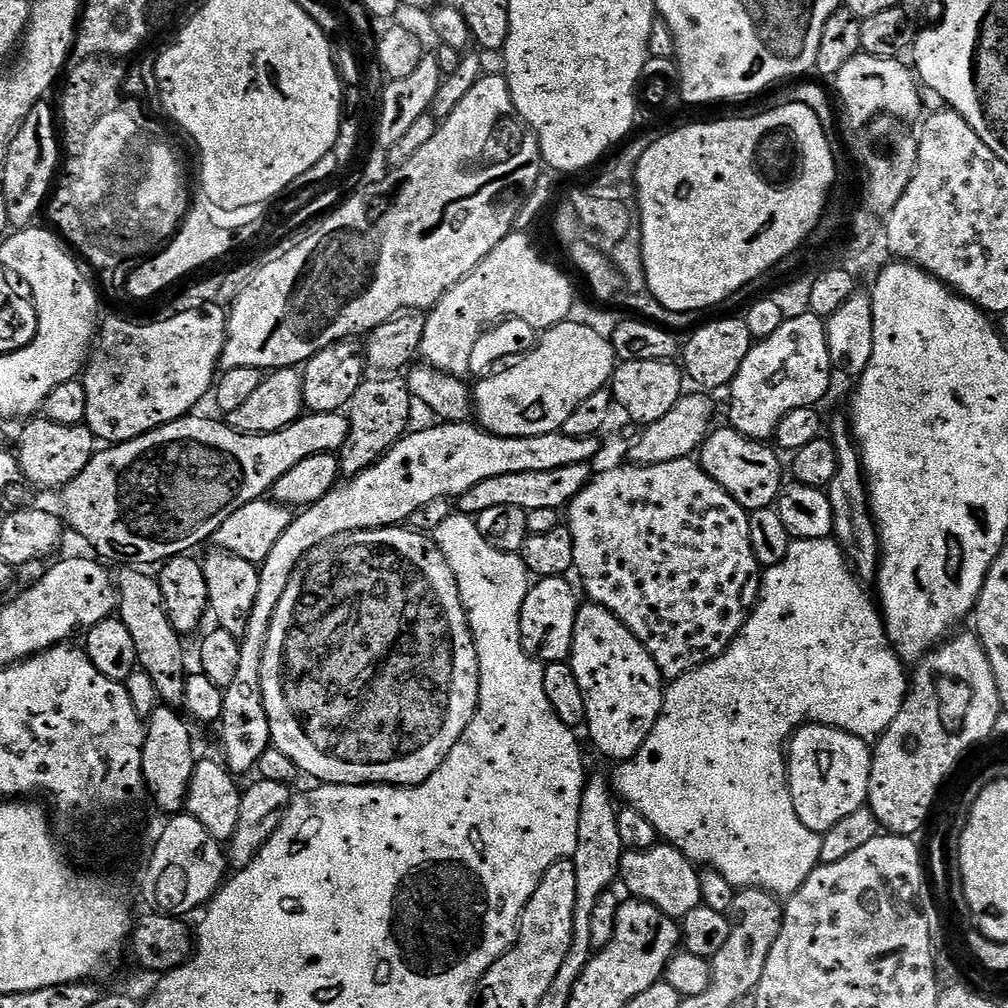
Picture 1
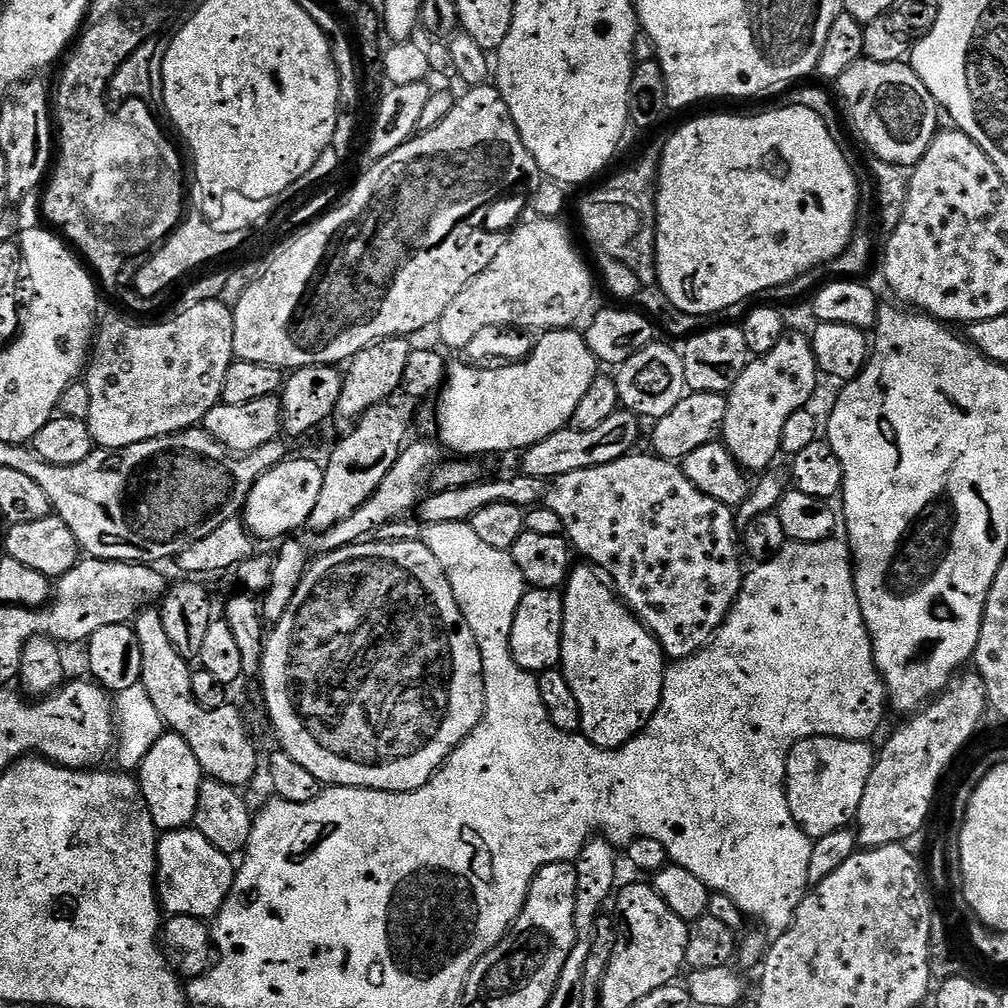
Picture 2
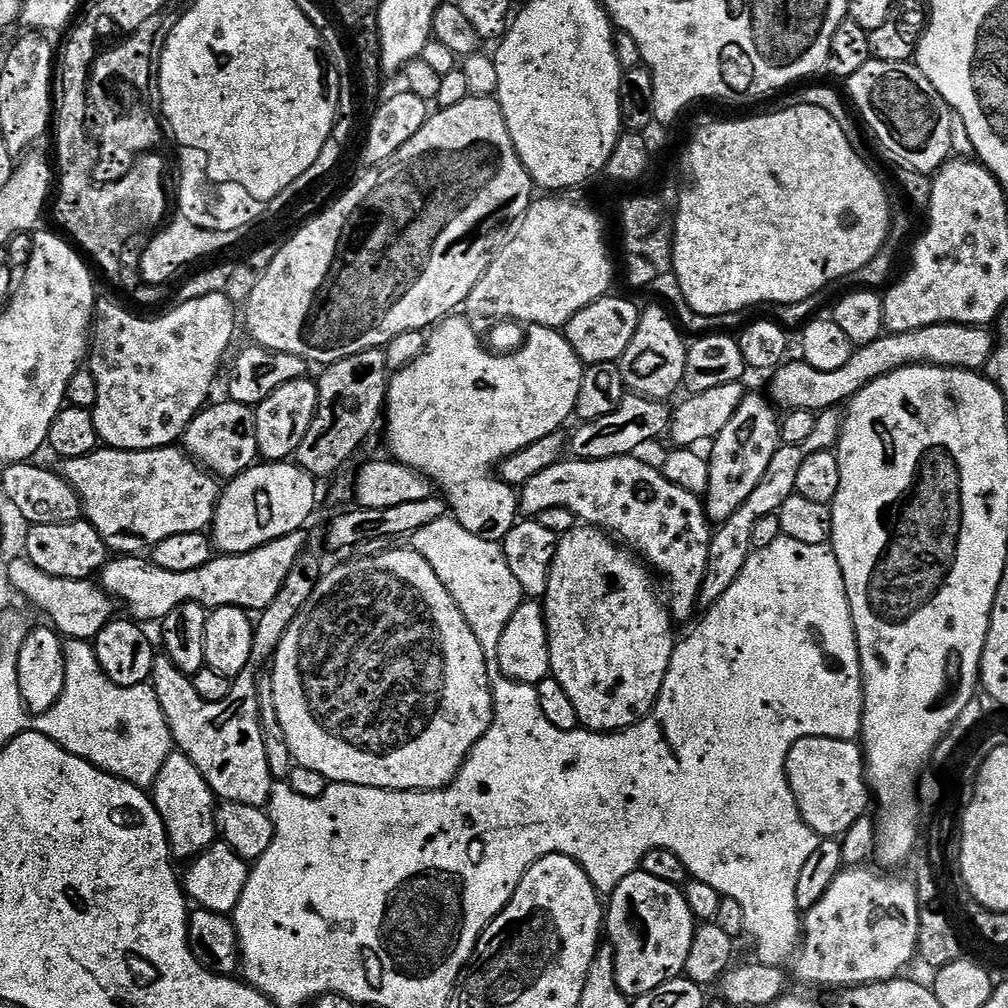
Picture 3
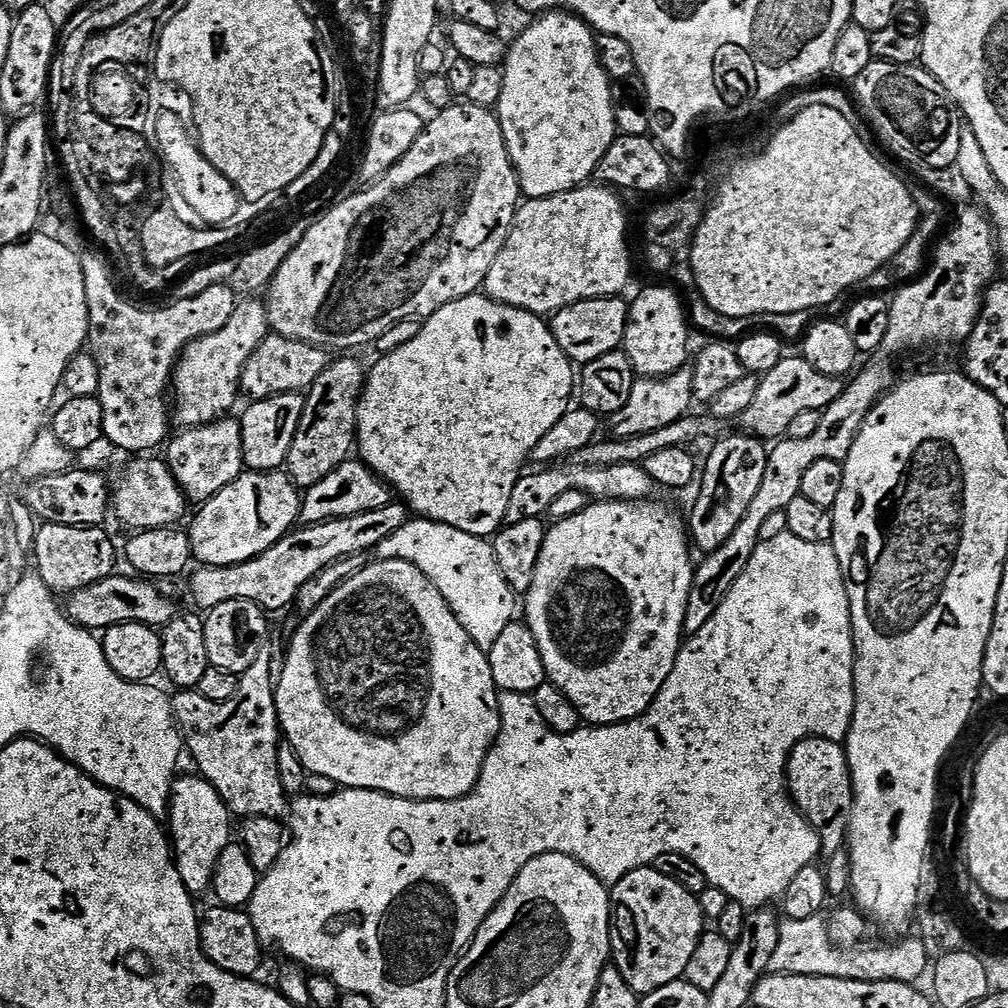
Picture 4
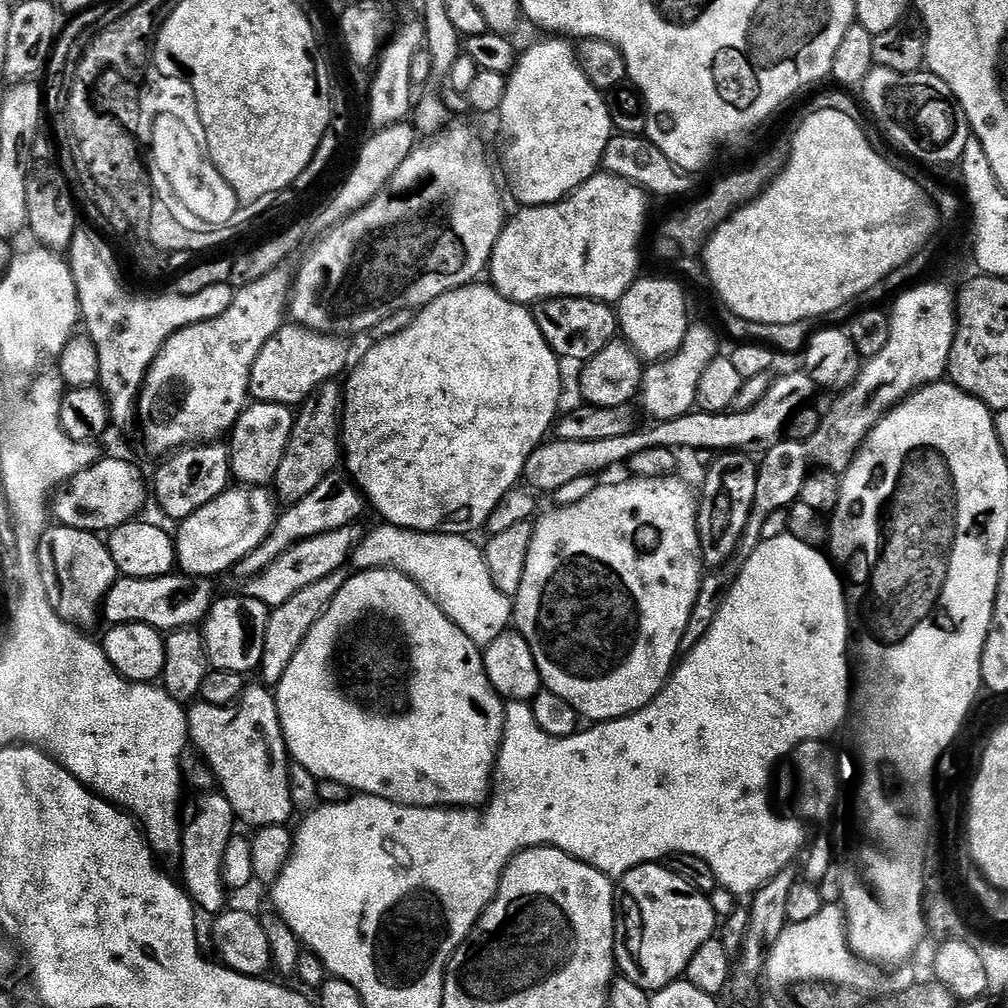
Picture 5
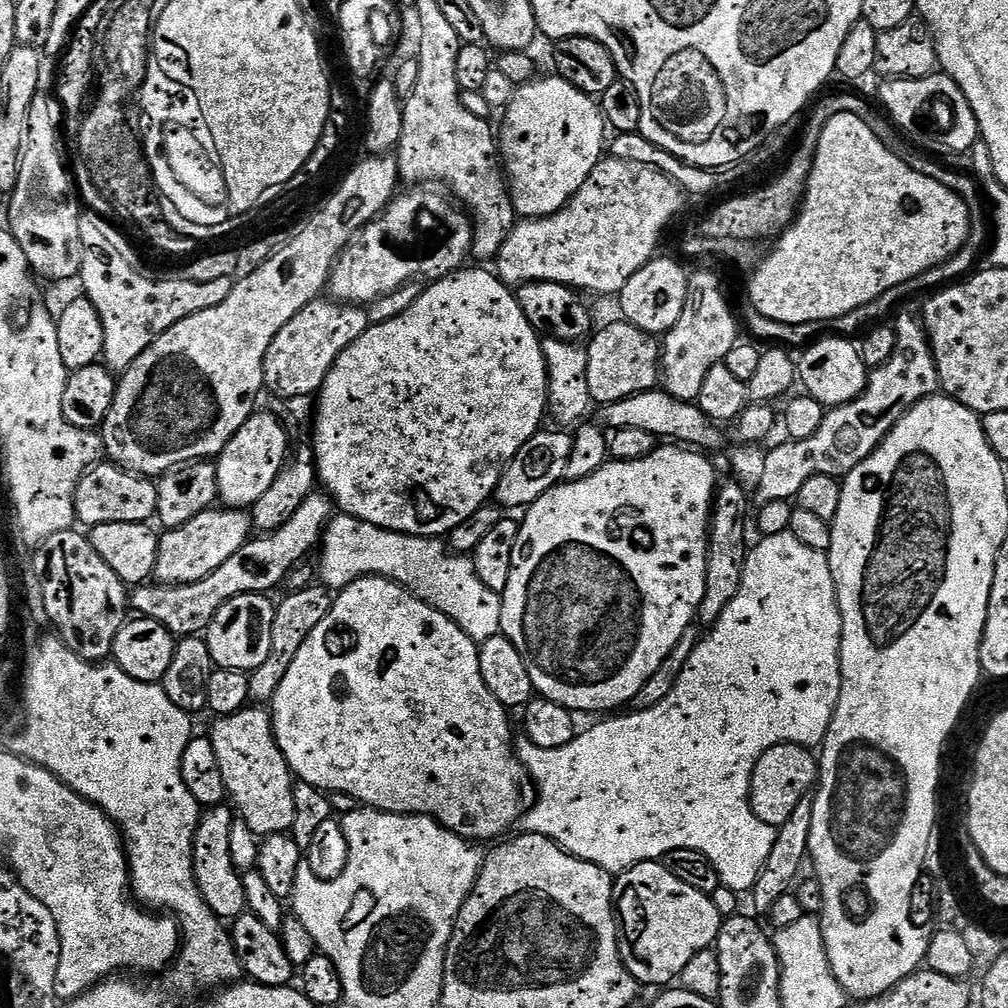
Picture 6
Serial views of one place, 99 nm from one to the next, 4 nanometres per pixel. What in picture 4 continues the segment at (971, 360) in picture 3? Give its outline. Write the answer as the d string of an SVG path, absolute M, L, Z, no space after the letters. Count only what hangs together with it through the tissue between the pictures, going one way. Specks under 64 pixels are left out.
M785 355L774 370L766 376L759 377L760 385L754 400L746 407L739 417L739 423L744 423L743 431L749 436L757 437L765 442L776 442L787 437L790 422L798 418L798 414L806 414L806 410L821 413L825 408L844 392L845 381L839 376L827 376L818 370L803 355Z

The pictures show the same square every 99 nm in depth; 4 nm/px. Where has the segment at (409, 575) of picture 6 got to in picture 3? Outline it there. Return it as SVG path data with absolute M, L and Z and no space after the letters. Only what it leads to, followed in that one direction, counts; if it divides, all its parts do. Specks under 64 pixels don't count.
M455 518L435 520L430 526L412 533L410 546L422 554L430 566L434 566L434 574L438 574L438 578L442 578L442 586L450 590L485 656L495 657L502 630L506 630L510 614L514 614L522 603L520 587L506 562L503 547L497 541L470 534L470 530L466 530Z

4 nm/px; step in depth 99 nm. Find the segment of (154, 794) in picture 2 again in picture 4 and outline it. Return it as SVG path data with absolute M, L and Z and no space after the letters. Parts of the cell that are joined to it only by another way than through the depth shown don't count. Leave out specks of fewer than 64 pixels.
M180 774L172 781L172 797L168 799L166 817L166 824L170 829L170 851L178 874L193 897L200 898L204 891L208 892L212 888L218 860L228 844L234 840L232 823L234 817L228 811L228 803L203 776Z

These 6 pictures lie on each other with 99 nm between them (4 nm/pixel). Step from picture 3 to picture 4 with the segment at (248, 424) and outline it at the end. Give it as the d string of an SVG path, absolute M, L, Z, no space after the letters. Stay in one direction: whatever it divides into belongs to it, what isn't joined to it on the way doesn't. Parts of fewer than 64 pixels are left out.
M239 419L215 420L213 424L204 424L201 428L186 428L177 433L177 436L175 433L167 441L166 463L180 491L193 505L203 504L211 496L218 494L218 490L233 484L241 472L245 471Z

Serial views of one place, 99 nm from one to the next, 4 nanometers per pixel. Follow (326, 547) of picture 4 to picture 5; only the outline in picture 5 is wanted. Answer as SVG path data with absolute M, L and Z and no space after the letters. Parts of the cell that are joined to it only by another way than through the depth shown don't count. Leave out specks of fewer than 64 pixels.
M351 527L330 530L326 534L318 534L314 538L298 542L293 548L282 553L274 562L270 562L270 566L266 566L264 572L259 572L257 576L251 577L251 596L258 598L271 610L282 606L282 602L294 598L294 594L298 594L298 590L306 590L306 586L319 582L328 574L345 567L354 546L352 531Z

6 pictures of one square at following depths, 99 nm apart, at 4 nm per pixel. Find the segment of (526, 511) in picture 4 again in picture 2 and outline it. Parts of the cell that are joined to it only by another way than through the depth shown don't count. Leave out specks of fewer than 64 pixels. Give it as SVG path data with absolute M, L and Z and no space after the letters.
M629 454L609 464L599 464L593 468L574 470L570 474L557 476L547 485L546 503L548 502L549 510L560 519L560 524L564 527L563 535L570 541L573 549L579 555L581 552L584 558L591 561L601 573L610 577L610 583L616 595L628 605L628 609L639 618L640 623L648 627L649 632L659 642L665 657L672 662L685 660L693 656L695 652L701 652L707 644L712 642L712 637L724 625L725 618L730 614L732 603L740 597L740 588L744 585L746 568L740 565L742 548L738 543L738 525L733 509L729 508L727 504L710 498L710 494L702 494L702 490L698 490L694 486L694 482L690 482L690 478L686 478L684 469L679 463L662 460L655 454L636 455Z

